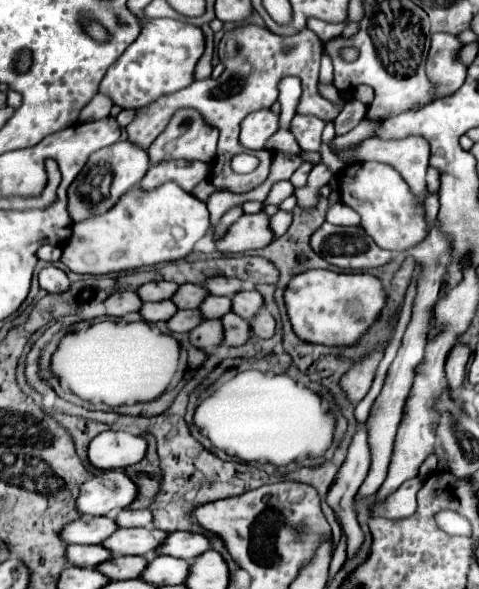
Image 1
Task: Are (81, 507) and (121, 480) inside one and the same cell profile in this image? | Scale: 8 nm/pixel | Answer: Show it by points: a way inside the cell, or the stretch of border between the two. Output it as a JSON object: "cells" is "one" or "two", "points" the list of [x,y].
{"cells":"one","points":[[121,495]]}

